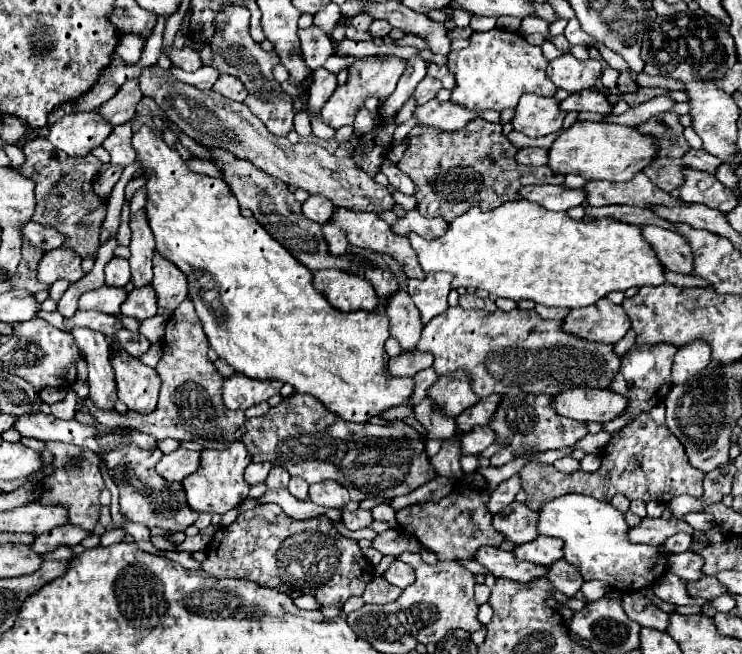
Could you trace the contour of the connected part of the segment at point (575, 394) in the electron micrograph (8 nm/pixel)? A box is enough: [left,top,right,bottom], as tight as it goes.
[554,387,628,423]

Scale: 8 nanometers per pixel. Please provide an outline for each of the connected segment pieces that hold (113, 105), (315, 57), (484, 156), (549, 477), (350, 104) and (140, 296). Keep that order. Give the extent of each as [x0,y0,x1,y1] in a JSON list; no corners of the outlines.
[[98,77,144,127],[298,25,334,71],[398,119,564,215],[520,413,704,511],[322,55,406,129],[122,287,158,319]]

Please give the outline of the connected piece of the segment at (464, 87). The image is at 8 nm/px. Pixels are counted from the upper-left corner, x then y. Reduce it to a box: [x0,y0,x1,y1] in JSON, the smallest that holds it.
[448,29,558,109]

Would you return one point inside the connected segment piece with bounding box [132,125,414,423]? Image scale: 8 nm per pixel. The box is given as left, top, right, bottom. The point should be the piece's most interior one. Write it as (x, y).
(260, 310)

